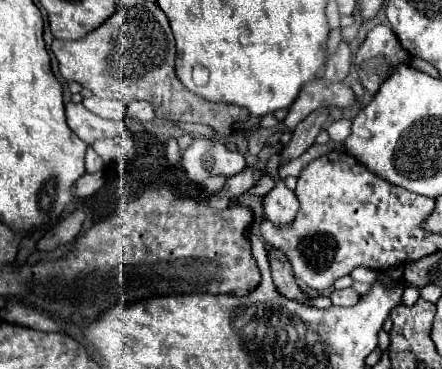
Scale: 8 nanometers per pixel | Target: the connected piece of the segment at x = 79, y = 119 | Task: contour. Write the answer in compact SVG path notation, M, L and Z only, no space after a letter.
M69 103L65 105L65 113L67 113L67 125L71 127L71 131L83 139L87 145L91 145L97 139L105 139L105 137L117 137L121 133L125 133L125 123L123 121L109 121L109 119L101 119L97 115L93 115L91 111L87 111L81 103Z

